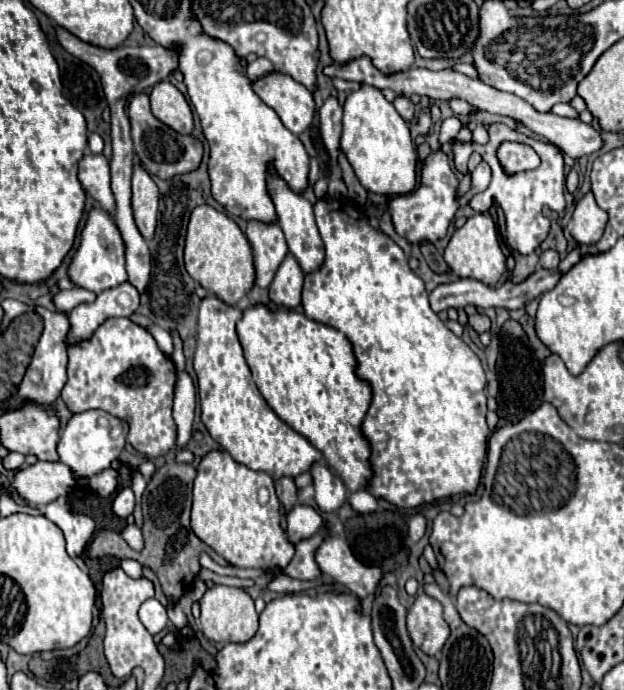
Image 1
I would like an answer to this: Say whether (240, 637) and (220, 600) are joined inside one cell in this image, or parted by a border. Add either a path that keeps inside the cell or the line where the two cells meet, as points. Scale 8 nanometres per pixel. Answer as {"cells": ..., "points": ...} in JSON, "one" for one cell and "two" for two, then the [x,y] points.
{"cells":"one","points":[[233,619]]}

